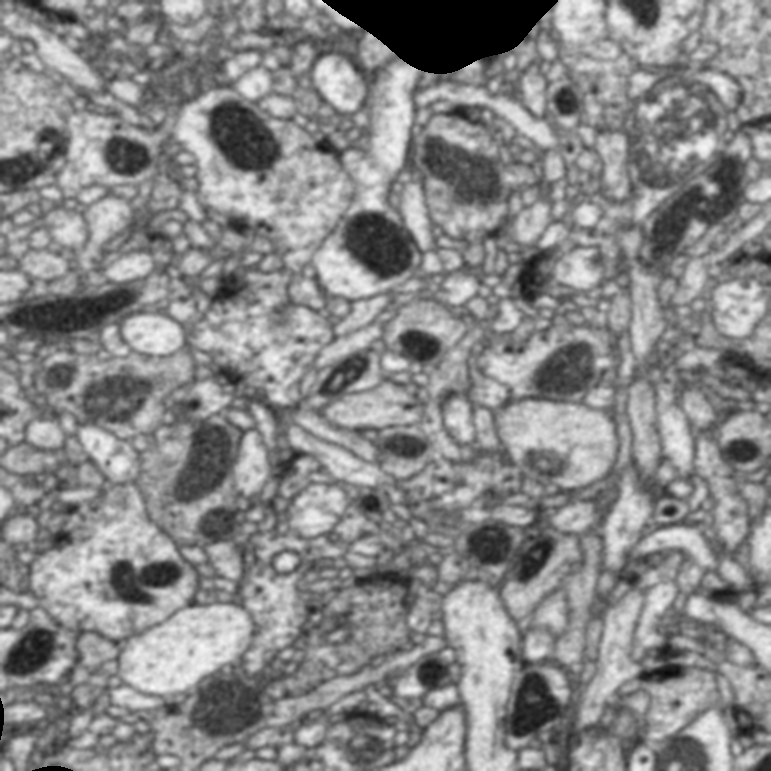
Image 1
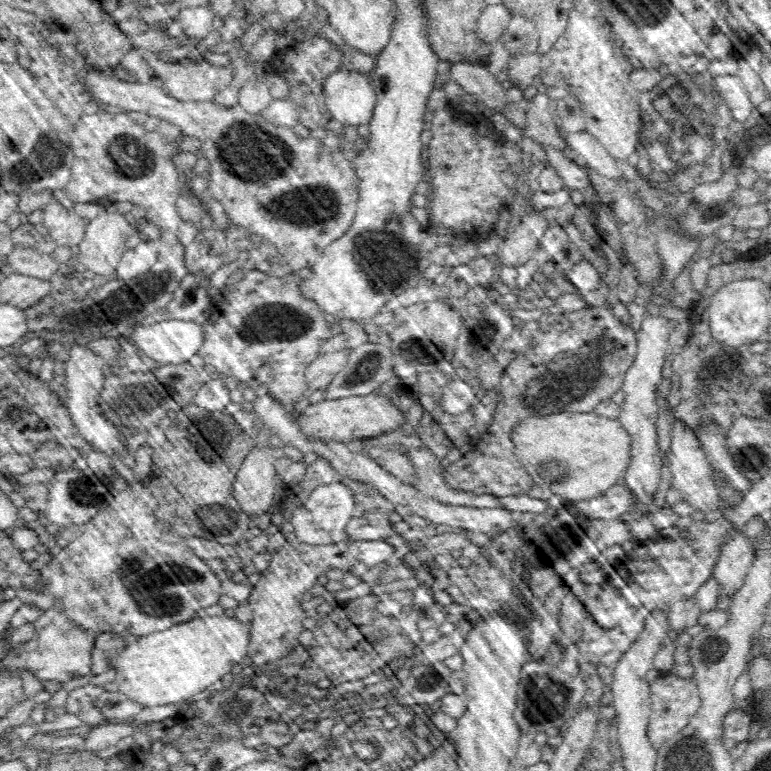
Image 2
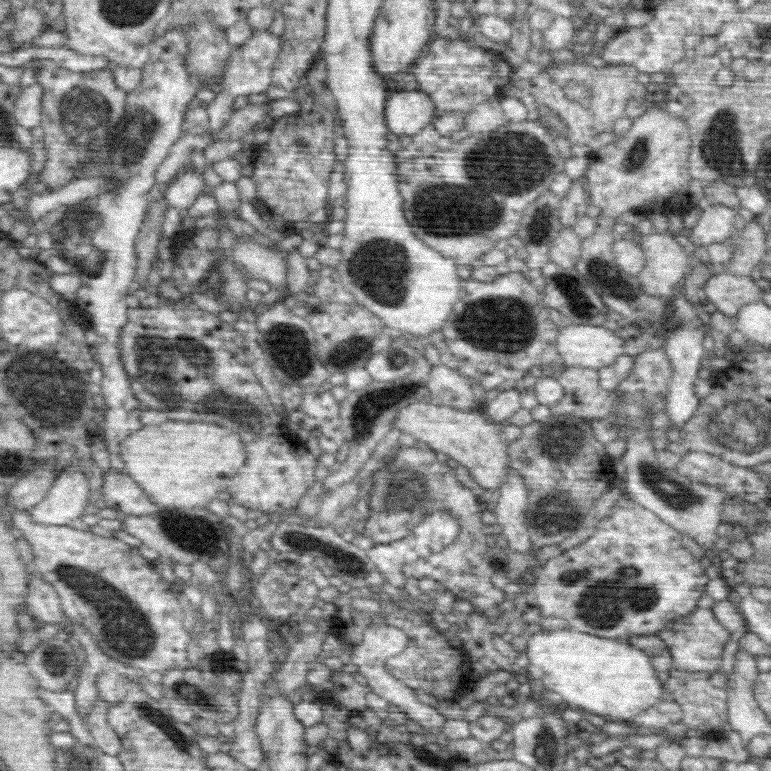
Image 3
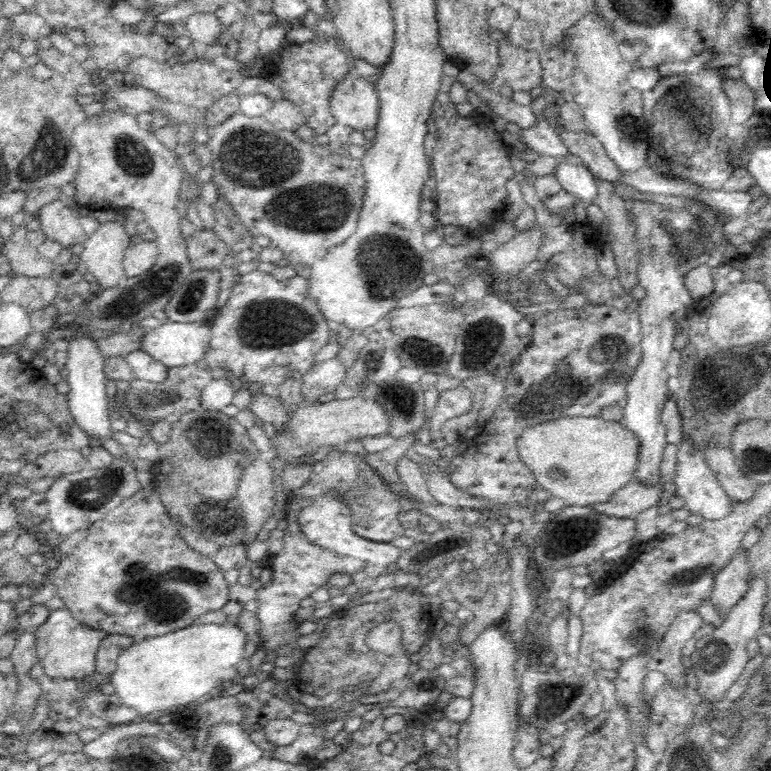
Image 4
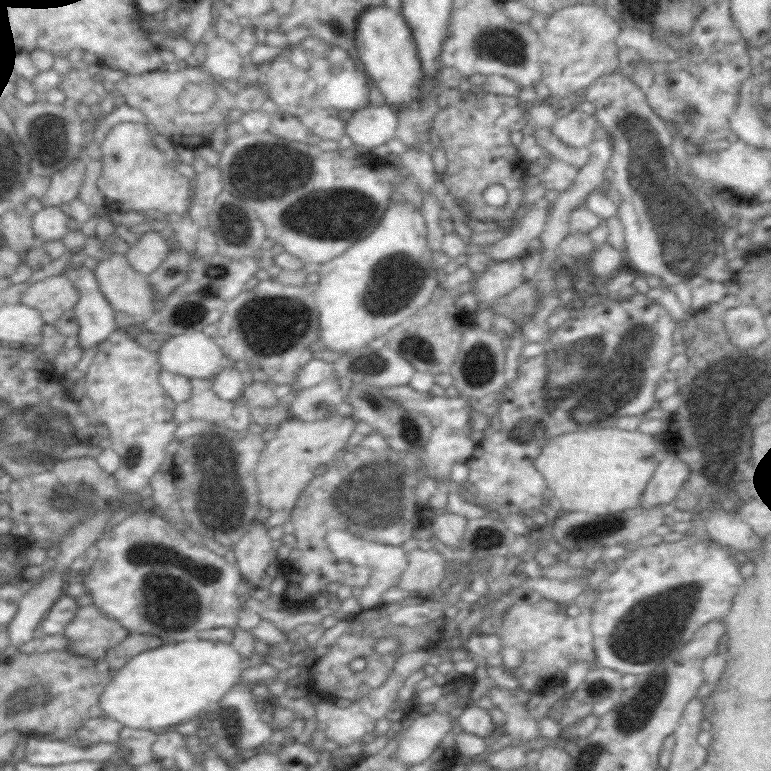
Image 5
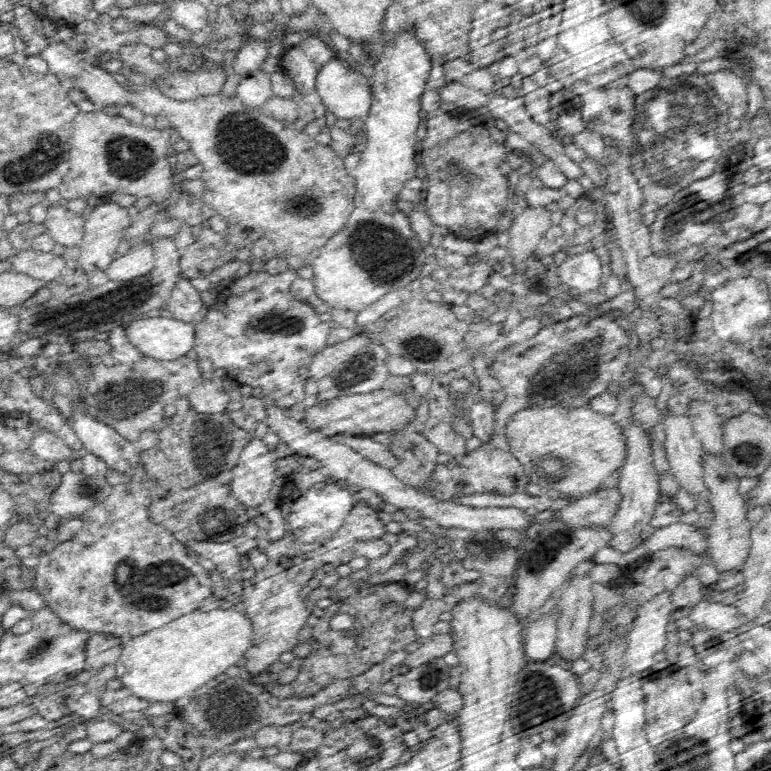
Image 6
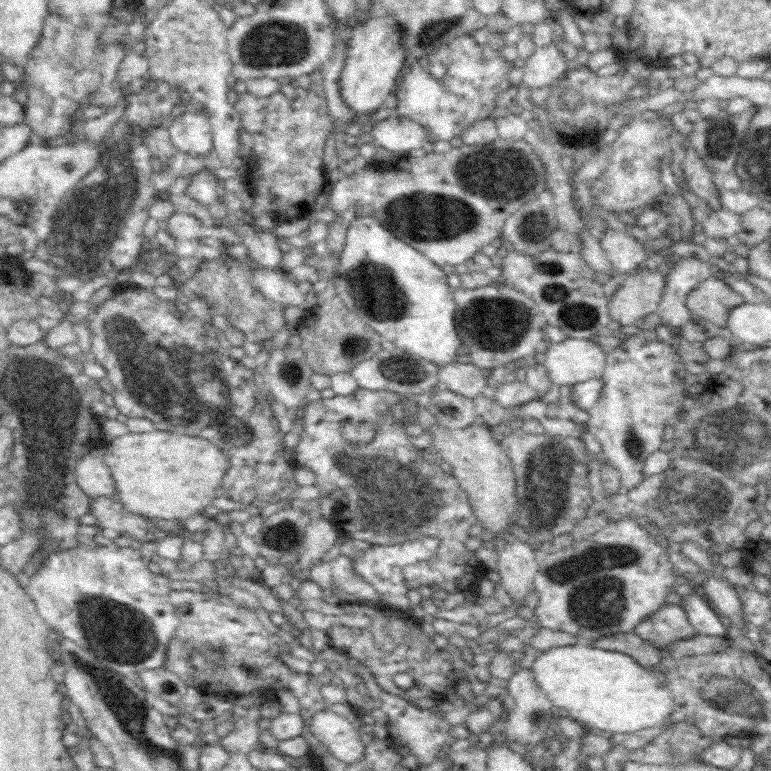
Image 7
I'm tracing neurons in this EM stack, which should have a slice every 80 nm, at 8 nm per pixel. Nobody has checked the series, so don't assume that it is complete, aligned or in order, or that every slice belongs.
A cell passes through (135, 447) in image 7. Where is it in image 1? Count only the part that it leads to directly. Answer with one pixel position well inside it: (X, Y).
(566, 444)

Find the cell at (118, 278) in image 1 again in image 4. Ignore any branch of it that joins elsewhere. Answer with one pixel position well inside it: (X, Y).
(140, 258)

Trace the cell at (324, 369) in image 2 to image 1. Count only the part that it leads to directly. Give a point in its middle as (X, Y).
(343, 348)

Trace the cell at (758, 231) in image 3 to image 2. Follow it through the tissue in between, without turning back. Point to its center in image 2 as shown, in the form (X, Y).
(26, 261)

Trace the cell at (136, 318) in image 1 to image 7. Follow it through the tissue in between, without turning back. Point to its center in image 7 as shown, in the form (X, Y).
(575, 361)

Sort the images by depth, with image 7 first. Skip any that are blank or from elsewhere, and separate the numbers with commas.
7, 5, 3, 4, 2, 6, 1

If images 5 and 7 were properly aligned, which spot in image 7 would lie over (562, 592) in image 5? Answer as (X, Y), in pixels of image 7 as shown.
(208, 592)

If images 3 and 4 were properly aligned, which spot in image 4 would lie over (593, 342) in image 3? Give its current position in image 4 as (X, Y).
(177, 342)

